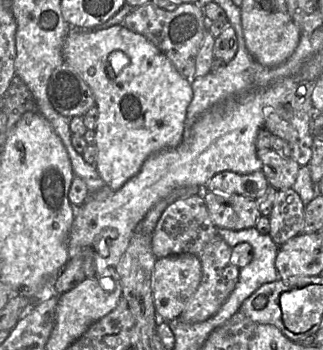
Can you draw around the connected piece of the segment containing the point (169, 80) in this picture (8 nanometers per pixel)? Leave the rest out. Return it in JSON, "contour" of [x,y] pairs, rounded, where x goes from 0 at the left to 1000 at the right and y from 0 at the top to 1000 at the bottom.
{"contour":[[[356,71],[337,80],[285,86],[217,80],[217,94],[204,106],[195,131],[195,166],[198,177],[204,177],[269,237],[288,266],[294,300],[303,311],[297,363],[291,369],[291,417],[300,429],[294,480],[331,534],[347,543],[372,540],[433,489],[446,463],[467,443],[511,426],[539,423],[560,409],[570,394],[579,309],[598,280],[591,231],[563,217],[520,163],[446,103],[393,83],[384,71]]]}

